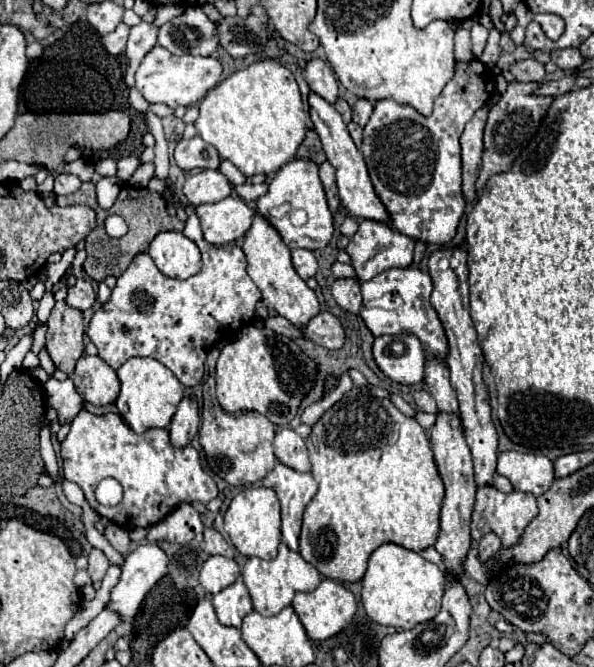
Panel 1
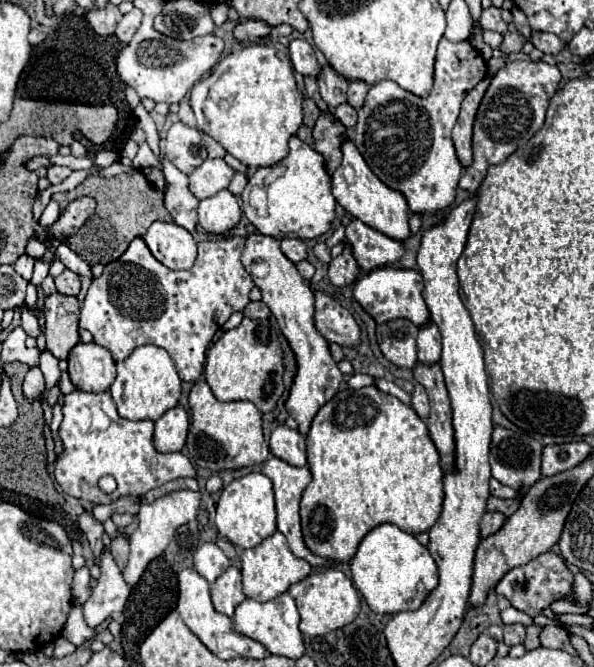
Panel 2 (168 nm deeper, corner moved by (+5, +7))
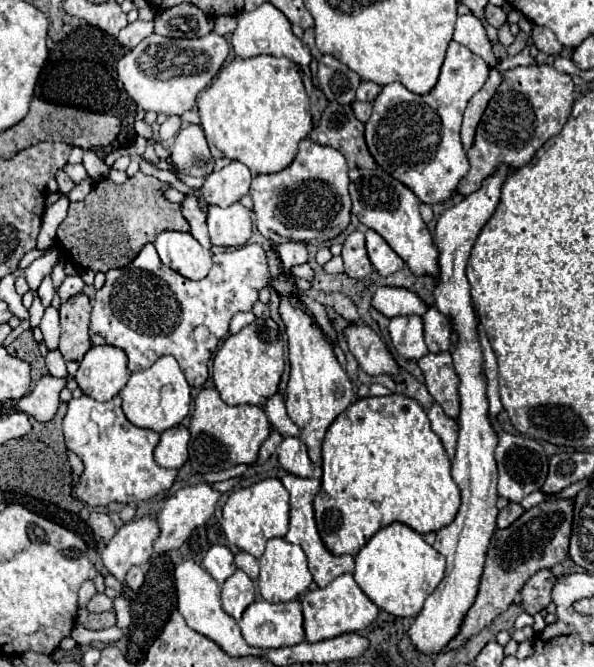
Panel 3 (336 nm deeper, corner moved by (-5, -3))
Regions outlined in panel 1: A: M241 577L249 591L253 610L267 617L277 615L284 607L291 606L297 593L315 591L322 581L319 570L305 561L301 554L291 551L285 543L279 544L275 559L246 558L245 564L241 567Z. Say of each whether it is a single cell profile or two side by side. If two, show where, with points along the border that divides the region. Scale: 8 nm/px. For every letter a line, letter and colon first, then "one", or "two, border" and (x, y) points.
A: one

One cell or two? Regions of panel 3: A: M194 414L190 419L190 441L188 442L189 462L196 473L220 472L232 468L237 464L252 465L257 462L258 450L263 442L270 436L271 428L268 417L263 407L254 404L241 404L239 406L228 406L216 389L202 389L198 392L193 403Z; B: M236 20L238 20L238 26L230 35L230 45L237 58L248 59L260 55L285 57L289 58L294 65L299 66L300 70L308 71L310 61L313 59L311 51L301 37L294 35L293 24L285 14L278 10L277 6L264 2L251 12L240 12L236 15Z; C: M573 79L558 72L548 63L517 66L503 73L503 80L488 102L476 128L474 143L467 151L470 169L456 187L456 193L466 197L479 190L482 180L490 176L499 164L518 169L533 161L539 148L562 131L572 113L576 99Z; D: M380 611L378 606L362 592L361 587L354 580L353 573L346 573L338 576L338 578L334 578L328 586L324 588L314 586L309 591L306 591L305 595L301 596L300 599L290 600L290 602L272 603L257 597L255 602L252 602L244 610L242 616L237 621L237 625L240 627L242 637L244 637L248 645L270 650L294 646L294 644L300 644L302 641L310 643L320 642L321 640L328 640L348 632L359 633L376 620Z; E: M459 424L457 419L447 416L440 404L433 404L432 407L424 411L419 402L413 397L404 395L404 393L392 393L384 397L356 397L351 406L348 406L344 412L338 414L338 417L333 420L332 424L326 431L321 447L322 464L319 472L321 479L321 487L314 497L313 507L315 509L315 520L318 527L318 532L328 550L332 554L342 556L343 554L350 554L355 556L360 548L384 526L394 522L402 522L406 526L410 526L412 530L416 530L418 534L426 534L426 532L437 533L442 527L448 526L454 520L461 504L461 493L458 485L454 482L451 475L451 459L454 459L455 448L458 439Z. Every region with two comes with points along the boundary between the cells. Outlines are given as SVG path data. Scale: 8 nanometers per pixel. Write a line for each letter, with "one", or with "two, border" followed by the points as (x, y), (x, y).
A: one
B: one
C: one
D: two, border (300, 599), (303, 620), (305, 640)
E: two, border (427, 411), (426, 415), (431, 429), (438, 436), (450, 459)

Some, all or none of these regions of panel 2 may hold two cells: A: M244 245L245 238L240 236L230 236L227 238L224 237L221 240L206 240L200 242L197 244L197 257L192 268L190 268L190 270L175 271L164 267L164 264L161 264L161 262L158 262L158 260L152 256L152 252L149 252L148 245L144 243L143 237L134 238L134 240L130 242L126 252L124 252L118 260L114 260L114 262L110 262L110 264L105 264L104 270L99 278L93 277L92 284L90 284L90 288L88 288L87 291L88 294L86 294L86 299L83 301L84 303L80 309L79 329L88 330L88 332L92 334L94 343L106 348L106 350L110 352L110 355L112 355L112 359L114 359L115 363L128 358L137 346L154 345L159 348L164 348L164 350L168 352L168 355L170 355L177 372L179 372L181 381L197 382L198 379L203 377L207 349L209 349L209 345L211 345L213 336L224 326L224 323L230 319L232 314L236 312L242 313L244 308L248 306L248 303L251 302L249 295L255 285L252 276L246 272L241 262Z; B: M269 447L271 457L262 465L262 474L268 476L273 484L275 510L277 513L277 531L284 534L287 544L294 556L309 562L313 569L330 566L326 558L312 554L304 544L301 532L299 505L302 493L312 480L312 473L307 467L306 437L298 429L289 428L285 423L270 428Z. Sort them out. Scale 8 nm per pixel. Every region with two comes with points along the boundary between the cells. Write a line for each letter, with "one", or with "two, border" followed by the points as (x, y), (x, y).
A: one
B: two, border (271, 455), (280, 457), (296, 466), (306, 466)

